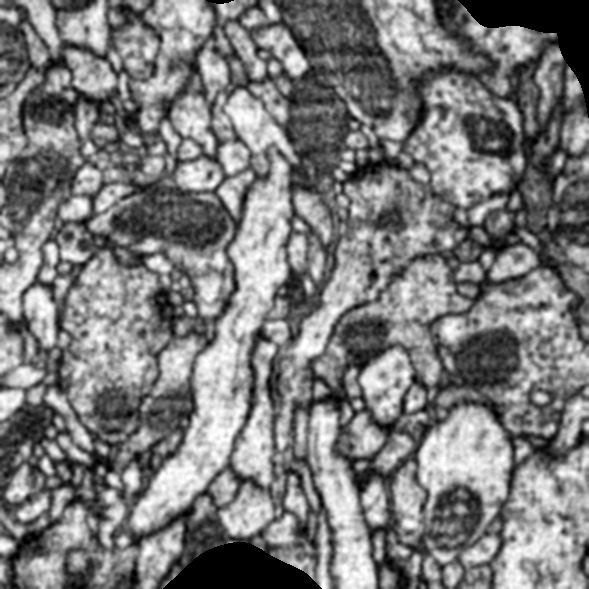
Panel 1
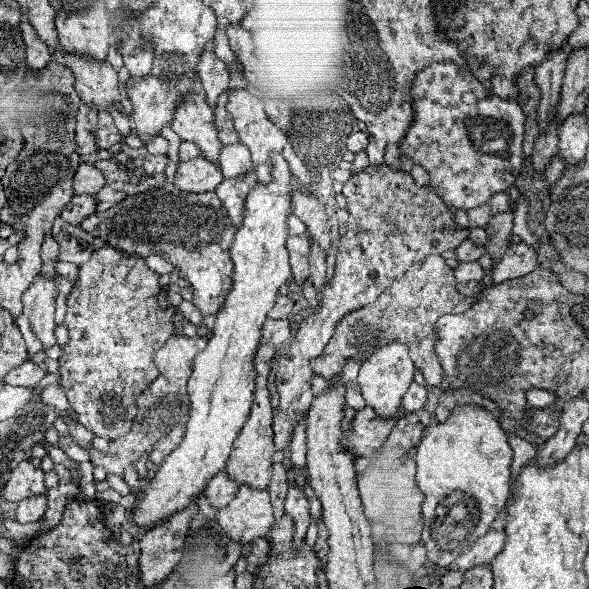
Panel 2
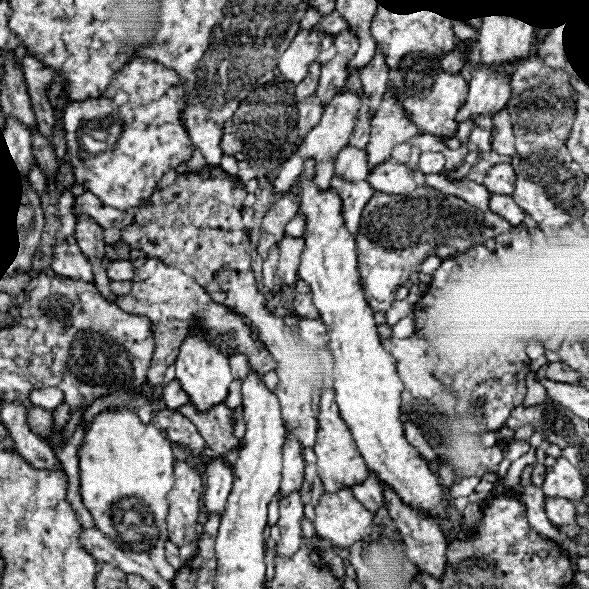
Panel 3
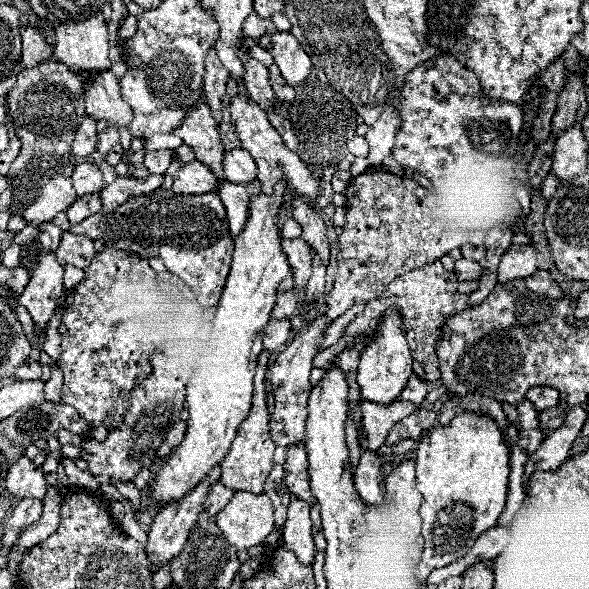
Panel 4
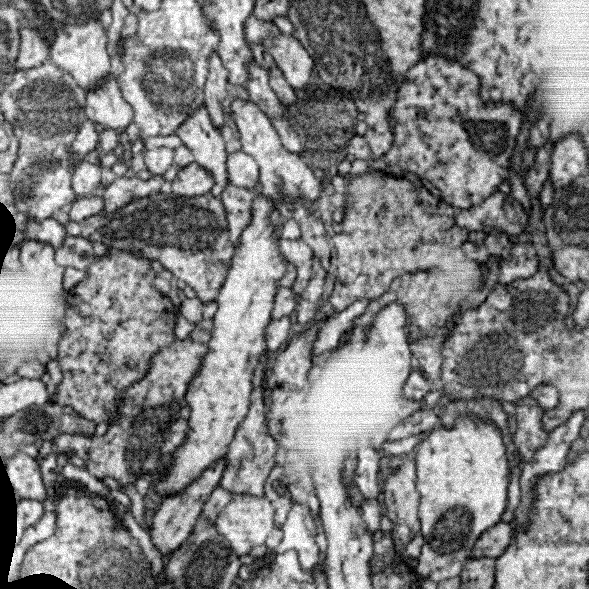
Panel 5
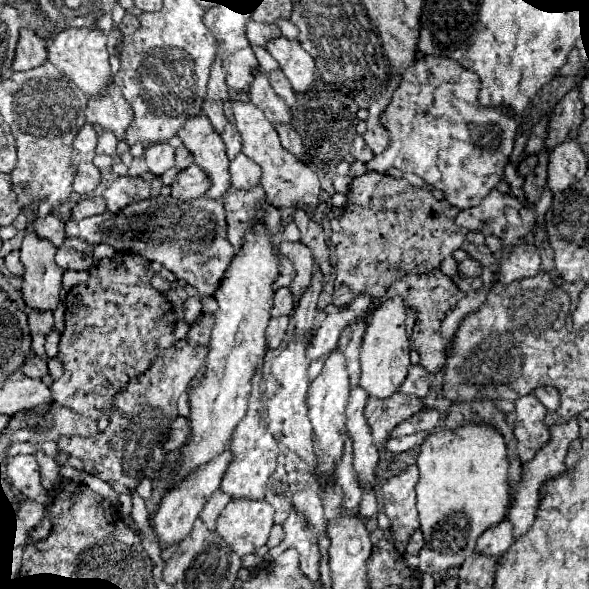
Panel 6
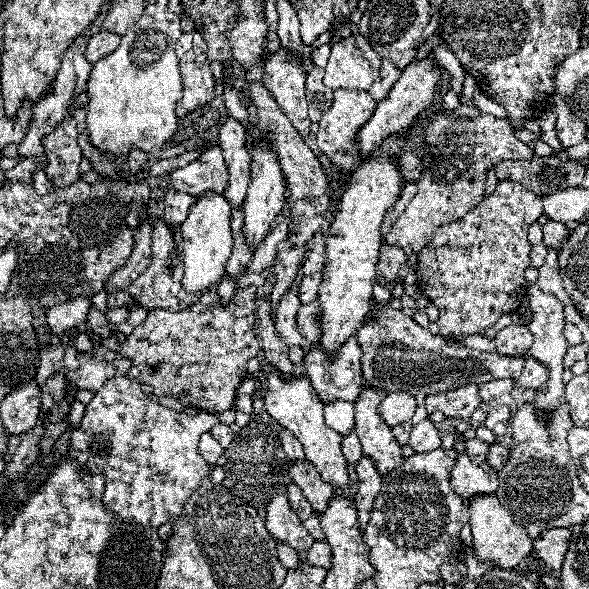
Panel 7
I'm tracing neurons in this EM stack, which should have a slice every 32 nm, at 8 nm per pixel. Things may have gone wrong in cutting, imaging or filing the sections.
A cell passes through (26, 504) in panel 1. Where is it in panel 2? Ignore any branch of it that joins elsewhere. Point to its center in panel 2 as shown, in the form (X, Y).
(32, 510)

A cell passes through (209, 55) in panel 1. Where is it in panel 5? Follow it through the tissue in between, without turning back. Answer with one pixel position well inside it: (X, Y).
(216, 89)

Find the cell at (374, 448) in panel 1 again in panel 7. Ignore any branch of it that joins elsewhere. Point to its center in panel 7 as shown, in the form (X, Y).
(208, 172)

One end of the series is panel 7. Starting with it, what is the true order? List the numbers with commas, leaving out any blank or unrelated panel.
7, 6, 5, 4, 3, 2, 1

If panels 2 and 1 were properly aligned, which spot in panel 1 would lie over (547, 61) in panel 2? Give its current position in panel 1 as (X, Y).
(547, 61)

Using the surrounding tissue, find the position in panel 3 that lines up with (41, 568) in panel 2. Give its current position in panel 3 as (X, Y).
(547, 568)

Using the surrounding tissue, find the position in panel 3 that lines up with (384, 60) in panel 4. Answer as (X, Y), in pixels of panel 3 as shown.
(204, 60)

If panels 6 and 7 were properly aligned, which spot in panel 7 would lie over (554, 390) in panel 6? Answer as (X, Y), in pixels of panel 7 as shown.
(39, 190)

